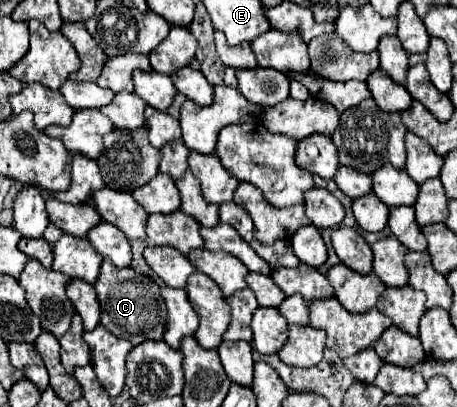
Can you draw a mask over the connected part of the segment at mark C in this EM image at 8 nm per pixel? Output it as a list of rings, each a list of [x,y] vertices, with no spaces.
[[[104,258],[94,288],[102,306],[100,324],[106,330],[110,330],[114,336],[130,340],[134,346],[142,344],[144,340],[162,340],[166,328],[166,306],[160,294],[160,286],[152,278],[134,272],[132,268],[120,270]]]

